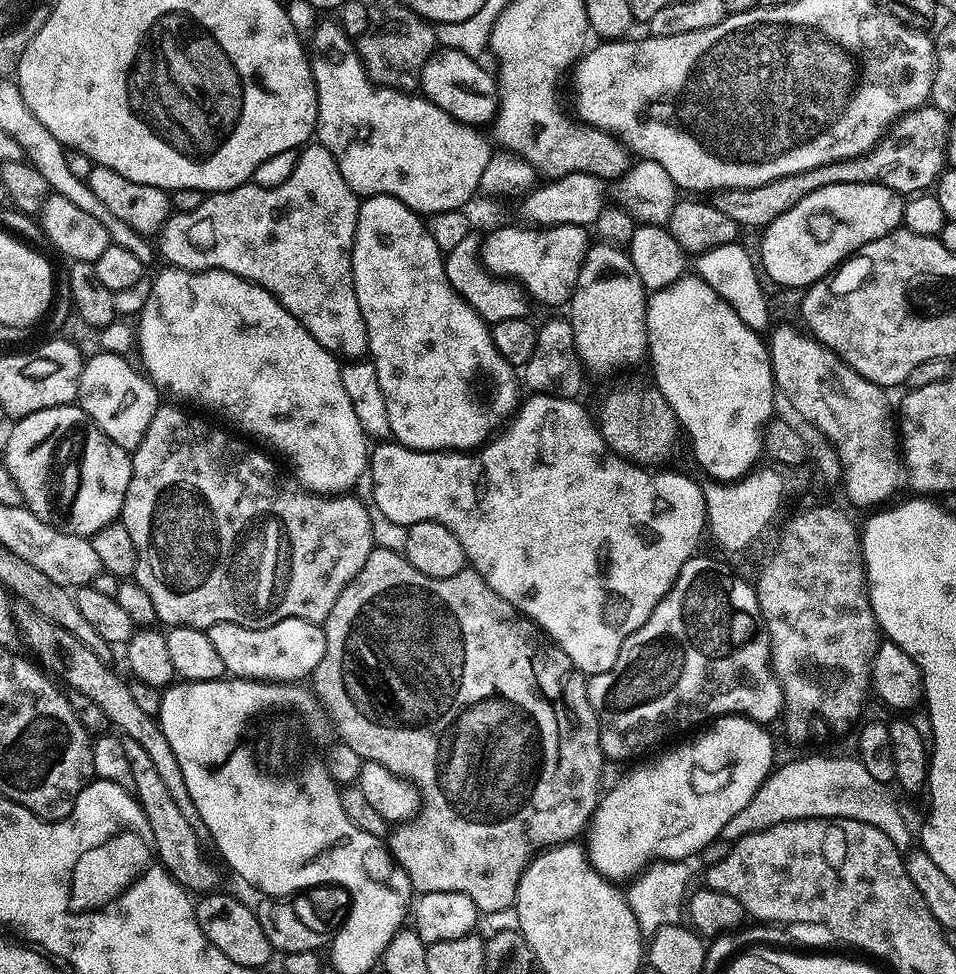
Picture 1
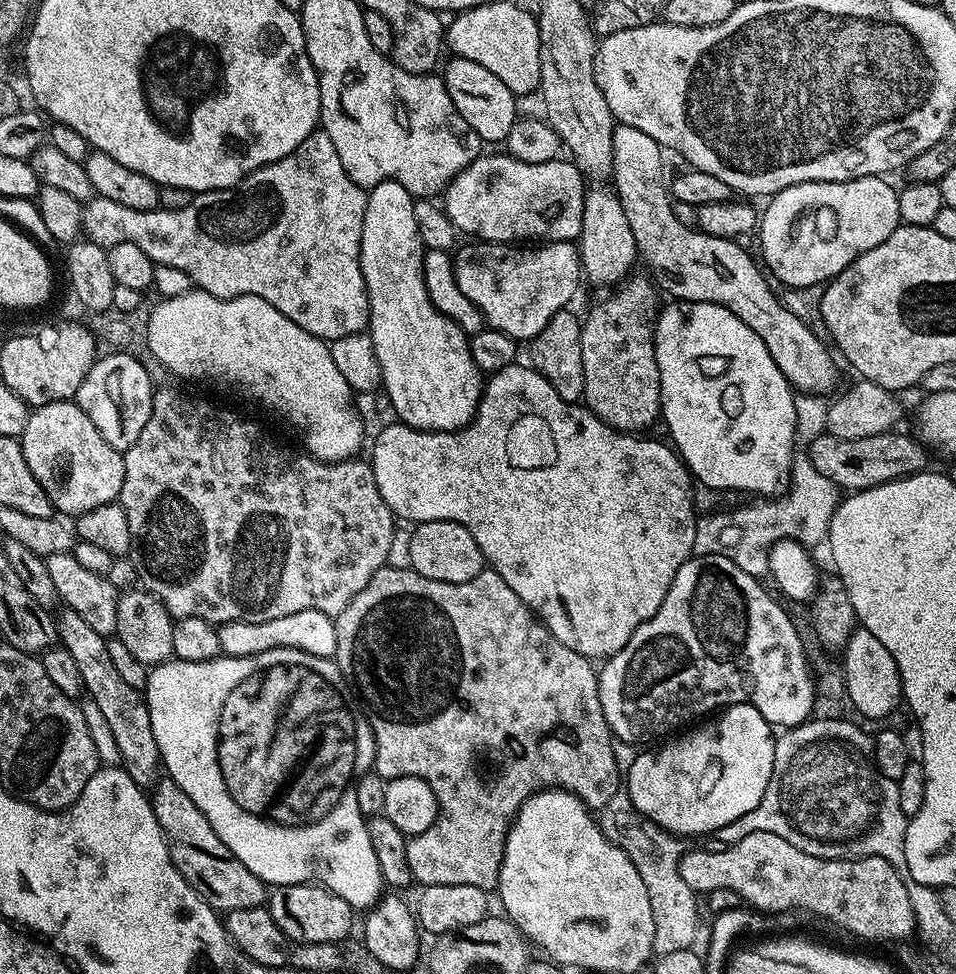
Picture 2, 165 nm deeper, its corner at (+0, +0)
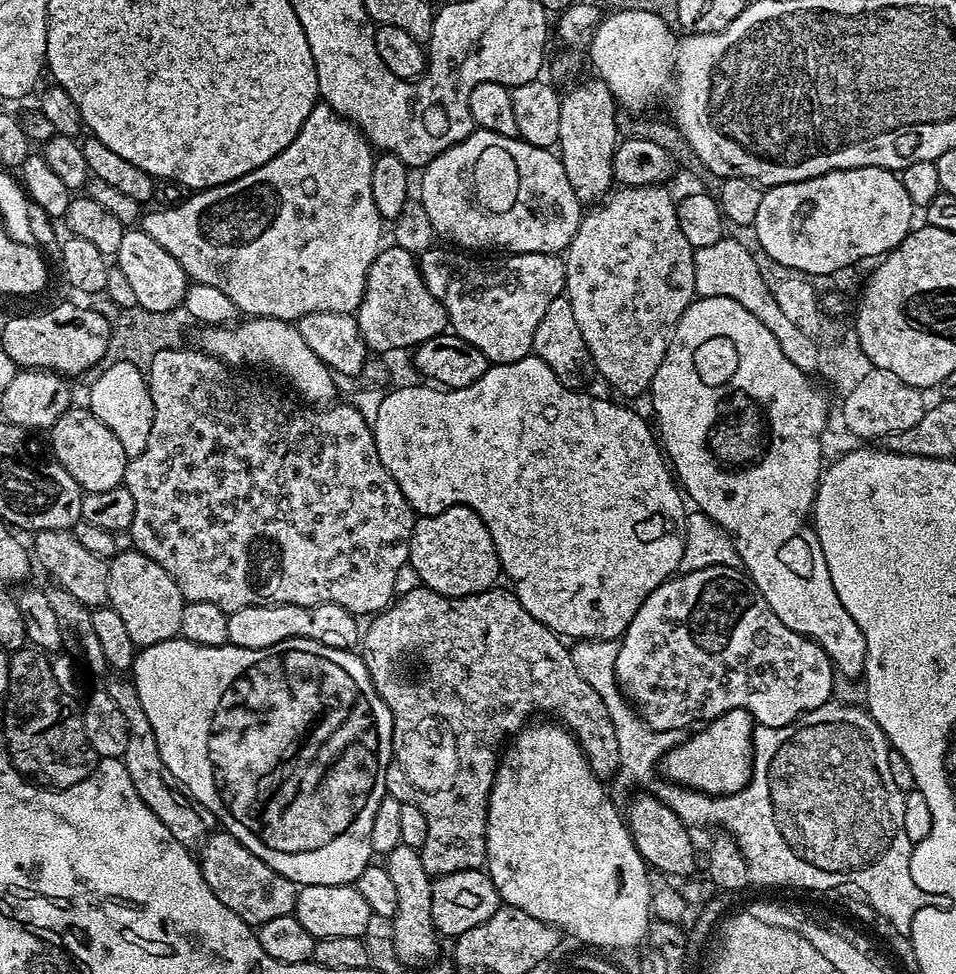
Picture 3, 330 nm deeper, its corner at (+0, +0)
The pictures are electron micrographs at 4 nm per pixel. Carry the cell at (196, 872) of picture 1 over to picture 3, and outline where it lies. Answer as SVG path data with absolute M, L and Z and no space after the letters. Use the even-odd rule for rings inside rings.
M216 830L211 836L212 833L199 845L198 863L202 878L206 878L206 886L214 890L222 906L234 910L242 922L253 926L270 922L270 918L295 913L298 888L290 878L275 872L271 864L262 862L262 858L250 854L250 850L229 832Z

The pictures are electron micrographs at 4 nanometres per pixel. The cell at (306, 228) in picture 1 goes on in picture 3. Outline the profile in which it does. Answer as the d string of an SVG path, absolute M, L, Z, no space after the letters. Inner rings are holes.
M318 102L314 110L310 110L310 118L302 122L302 130L298 130L298 138L282 150L266 166L258 166L250 174L246 174L237 180L231 180L228 184L219 184L213 188L202 188L193 191L187 200L175 206L160 206L157 212L145 211L142 216L142 231L150 234L166 254L170 254L178 261L178 266L187 274L189 281L206 286L215 286L234 302L237 313L245 317L265 316L275 320L295 322L306 314L315 312L333 312L334 314L355 313L357 306L362 302L362 294L366 290L366 274L370 274L370 266L374 258L380 253L382 241L380 241L380 224L382 217L378 206L374 206L374 190L370 190L370 174L374 163L374 152L364 135L360 133L356 125L345 120L330 105Z

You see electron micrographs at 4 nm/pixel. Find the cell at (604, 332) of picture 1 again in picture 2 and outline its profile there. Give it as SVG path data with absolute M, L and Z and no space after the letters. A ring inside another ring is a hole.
M596 182L585 191L578 247L582 276L587 283L589 280L592 284L615 286L627 280L633 271L632 263L638 260L634 233L630 231L626 210L622 210L622 202L616 196L615 187Z

